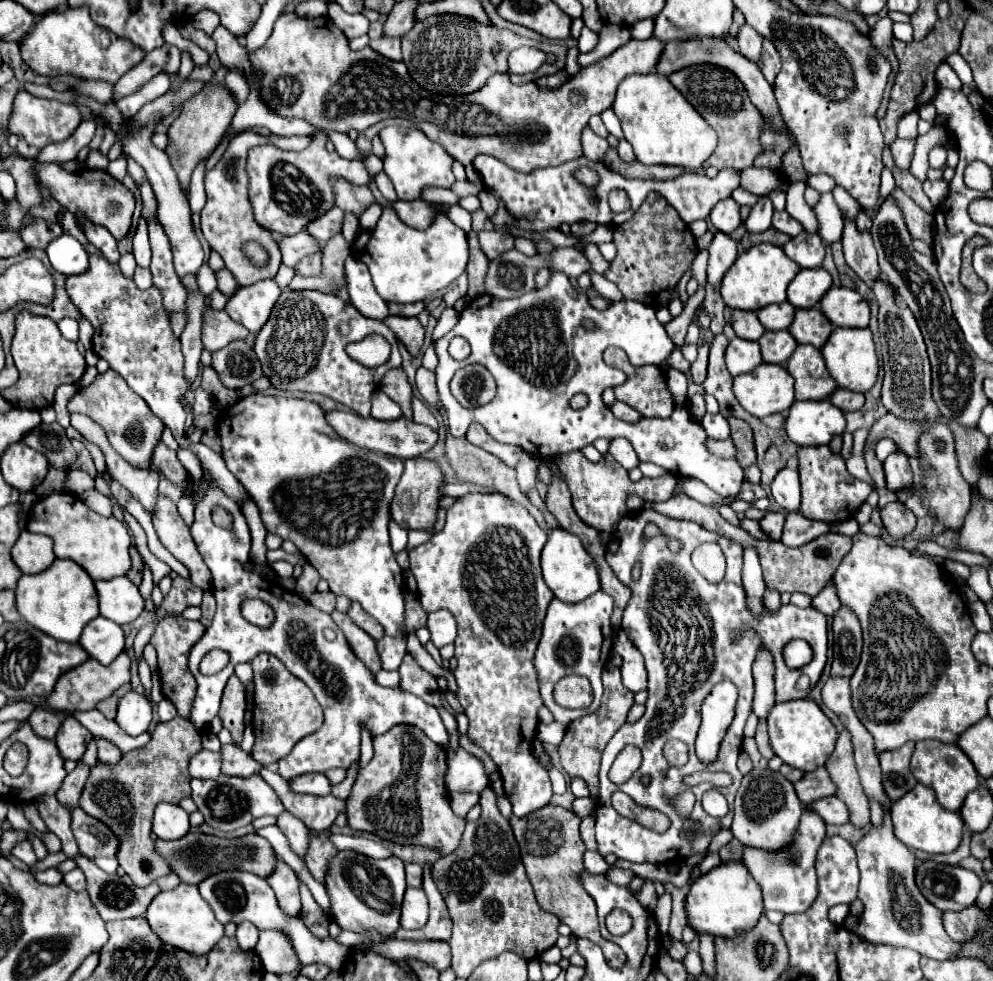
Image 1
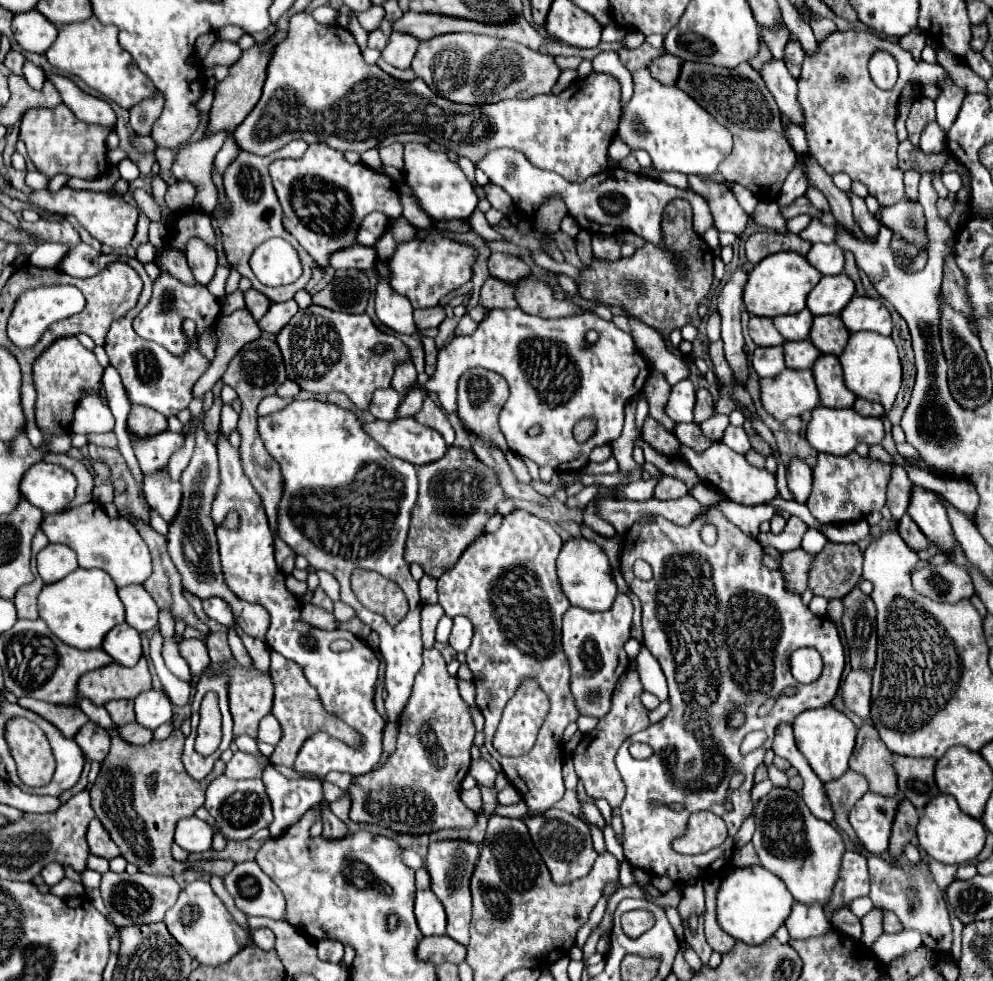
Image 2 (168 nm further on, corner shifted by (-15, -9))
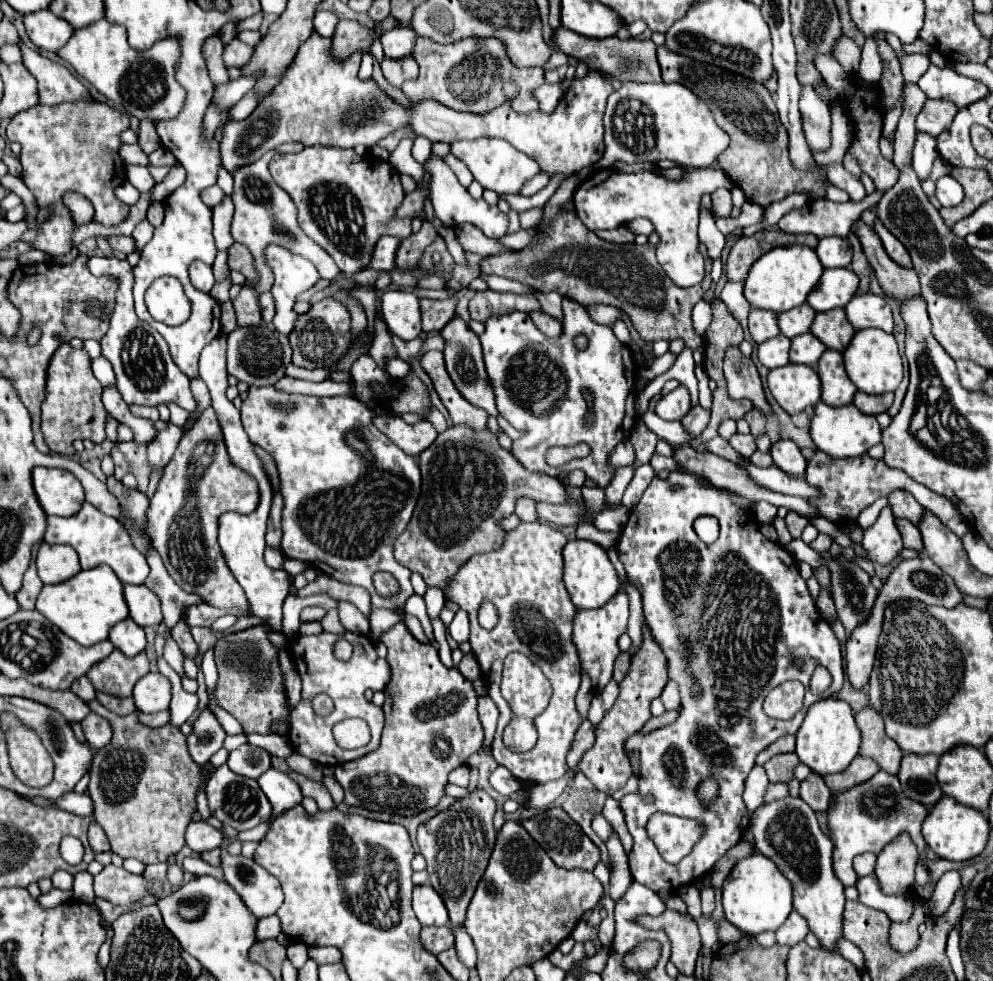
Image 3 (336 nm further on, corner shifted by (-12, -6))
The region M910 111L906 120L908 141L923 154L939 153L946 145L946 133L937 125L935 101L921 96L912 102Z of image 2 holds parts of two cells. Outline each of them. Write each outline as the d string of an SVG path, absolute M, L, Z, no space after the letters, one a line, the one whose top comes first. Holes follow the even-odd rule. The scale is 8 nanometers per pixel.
M921 96L920 99L912 102L910 111L906 120L908 141L911 141L913 146L918 146L921 133L924 132L926 126L936 121L935 101Z
M937 121L931 122L921 133L918 148L923 154L939 153L946 145L946 133L943 133Z

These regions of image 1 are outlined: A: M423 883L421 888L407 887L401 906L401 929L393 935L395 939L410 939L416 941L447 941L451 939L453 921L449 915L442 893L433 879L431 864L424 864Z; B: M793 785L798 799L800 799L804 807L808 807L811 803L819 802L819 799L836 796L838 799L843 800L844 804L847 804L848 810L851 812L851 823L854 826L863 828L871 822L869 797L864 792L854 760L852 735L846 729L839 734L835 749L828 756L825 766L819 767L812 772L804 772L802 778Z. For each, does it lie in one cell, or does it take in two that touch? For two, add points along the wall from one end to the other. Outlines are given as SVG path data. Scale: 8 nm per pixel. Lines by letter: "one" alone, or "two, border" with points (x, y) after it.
A: two, border (421, 887), (428, 901), (427, 920), (420, 928), (401, 928)
B: two, border (825, 766), (837, 787), (836, 795)

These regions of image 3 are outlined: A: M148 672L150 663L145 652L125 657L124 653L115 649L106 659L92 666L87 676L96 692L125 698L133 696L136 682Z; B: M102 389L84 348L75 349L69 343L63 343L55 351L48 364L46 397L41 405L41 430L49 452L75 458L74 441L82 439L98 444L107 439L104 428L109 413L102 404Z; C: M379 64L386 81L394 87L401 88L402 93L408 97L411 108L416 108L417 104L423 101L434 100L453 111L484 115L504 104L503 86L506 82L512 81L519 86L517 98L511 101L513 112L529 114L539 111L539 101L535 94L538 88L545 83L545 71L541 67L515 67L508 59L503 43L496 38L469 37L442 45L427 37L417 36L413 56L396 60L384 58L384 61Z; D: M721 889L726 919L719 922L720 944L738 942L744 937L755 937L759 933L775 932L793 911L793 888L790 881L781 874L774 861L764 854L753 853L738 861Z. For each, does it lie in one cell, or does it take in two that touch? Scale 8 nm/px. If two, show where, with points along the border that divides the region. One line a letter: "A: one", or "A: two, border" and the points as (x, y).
A: one
B: one
C: two, border (413, 55), (418, 72), (413, 79), (406, 80), (401, 87)
D: two, border (725, 920), (731, 922), (747, 935)

